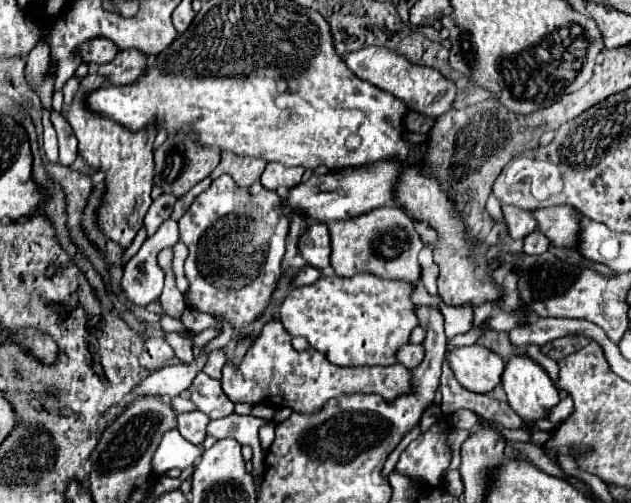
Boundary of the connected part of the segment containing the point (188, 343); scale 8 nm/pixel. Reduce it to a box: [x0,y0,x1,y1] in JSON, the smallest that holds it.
[164,332,192,362]

